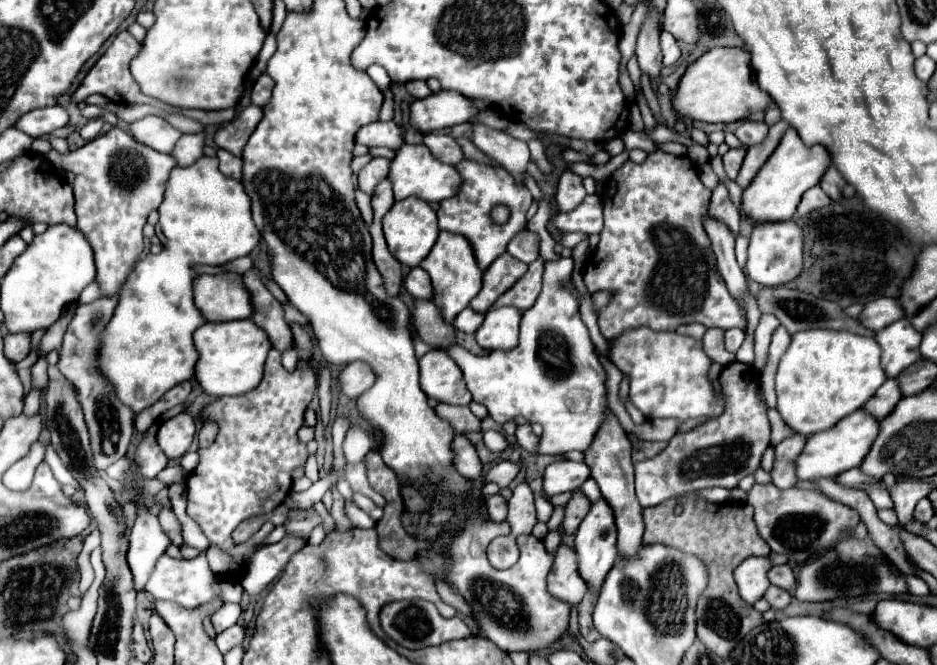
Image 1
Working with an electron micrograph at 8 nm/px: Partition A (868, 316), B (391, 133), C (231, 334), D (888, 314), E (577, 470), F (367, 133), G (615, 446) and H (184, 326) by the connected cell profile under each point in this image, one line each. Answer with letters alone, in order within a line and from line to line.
A D
B F
C
E
G
H

